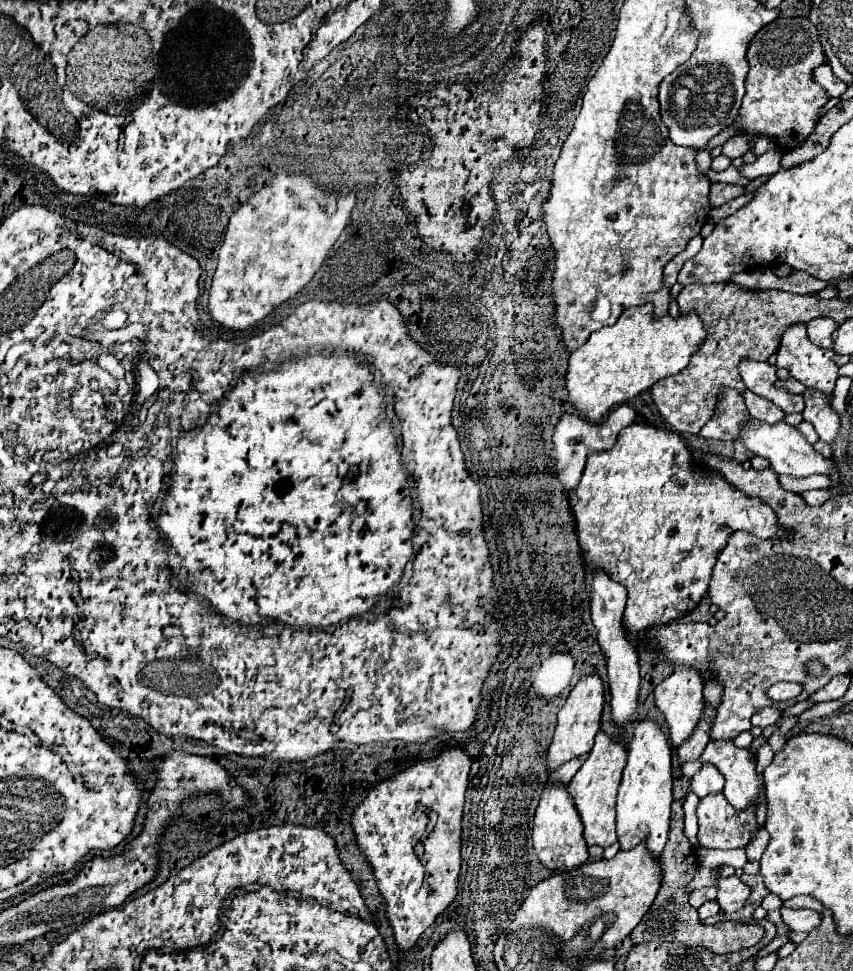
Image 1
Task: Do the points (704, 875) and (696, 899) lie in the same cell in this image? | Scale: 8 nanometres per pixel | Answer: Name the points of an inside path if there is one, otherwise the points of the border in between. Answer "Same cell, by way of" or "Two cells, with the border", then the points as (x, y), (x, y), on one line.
Two cells, with the border (689, 894), (692, 894), (696, 889), (701, 889), (705, 886), (715, 885)

